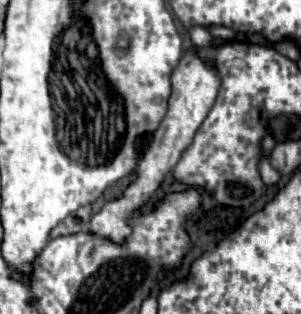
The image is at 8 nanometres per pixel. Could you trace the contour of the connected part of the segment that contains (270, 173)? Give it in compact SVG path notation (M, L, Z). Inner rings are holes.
M264 158L264 160L260 162L260 176L262 176L264 184L268 184L268 186L270 186L270 184L276 184L276 182L280 180L280 172L270 166L268 158Z

